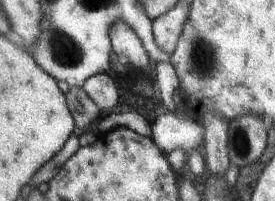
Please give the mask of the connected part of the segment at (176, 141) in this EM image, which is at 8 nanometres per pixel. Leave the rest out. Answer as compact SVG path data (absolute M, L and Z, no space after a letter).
M172 112L160 115L151 125L151 138L156 146L170 154L173 150L183 150L184 152L197 149L203 141L203 127L195 123L191 118L180 119Z

